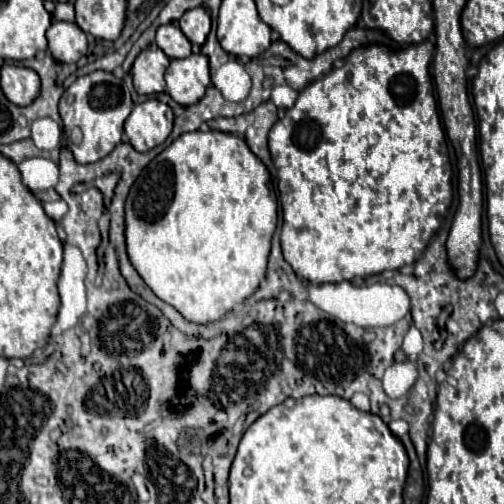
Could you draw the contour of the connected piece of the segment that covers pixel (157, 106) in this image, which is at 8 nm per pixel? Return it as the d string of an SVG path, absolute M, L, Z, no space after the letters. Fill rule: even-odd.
M146 100L132 108L124 124L124 133L138 152L148 152L168 138L172 132L172 122L174 114L168 104Z

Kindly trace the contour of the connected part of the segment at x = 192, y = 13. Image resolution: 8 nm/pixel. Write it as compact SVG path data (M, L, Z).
M202 6L188 10L178 22L180 22L182 32L186 34L186 38L192 44L204 44L208 32L210 32L210 16Z

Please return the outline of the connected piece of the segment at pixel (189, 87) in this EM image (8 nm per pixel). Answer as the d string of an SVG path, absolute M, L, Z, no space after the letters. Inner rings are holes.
M192 54L182 60L172 60L166 70L166 90L182 106L196 104L210 84L208 58Z

